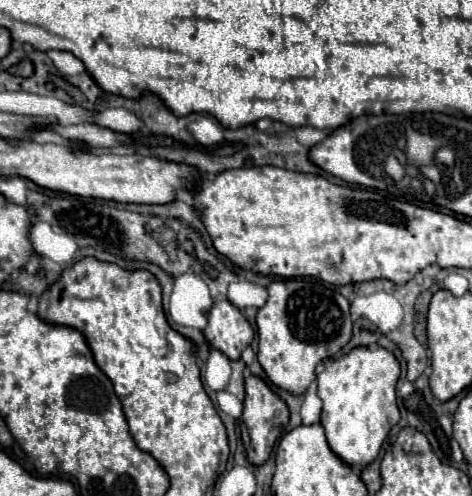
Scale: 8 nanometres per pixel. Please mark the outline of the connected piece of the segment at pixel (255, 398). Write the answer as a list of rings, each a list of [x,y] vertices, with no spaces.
[[[256,375],[246,377],[242,419],[248,427],[252,447],[262,459],[270,457],[276,439],[288,423],[288,415],[288,405],[266,385],[264,379]]]

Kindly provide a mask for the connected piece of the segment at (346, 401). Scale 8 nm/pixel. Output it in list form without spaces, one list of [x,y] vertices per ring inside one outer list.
[[[354,347],[344,357],[324,361],[318,371],[318,397],[322,399],[322,419],[330,449],[348,465],[366,467],[380,451],[388,431],[400,421],[396,405],[396,383],[400,363],[384,347]]]

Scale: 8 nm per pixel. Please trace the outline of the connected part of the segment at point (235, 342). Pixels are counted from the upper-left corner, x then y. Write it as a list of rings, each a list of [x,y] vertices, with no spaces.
[[[222,299],[216,301],[208,313],[204,337],[212,347],[220,349],[230,359],[238,359],[242,349],[250,345],[254,329],[236,305]]]

